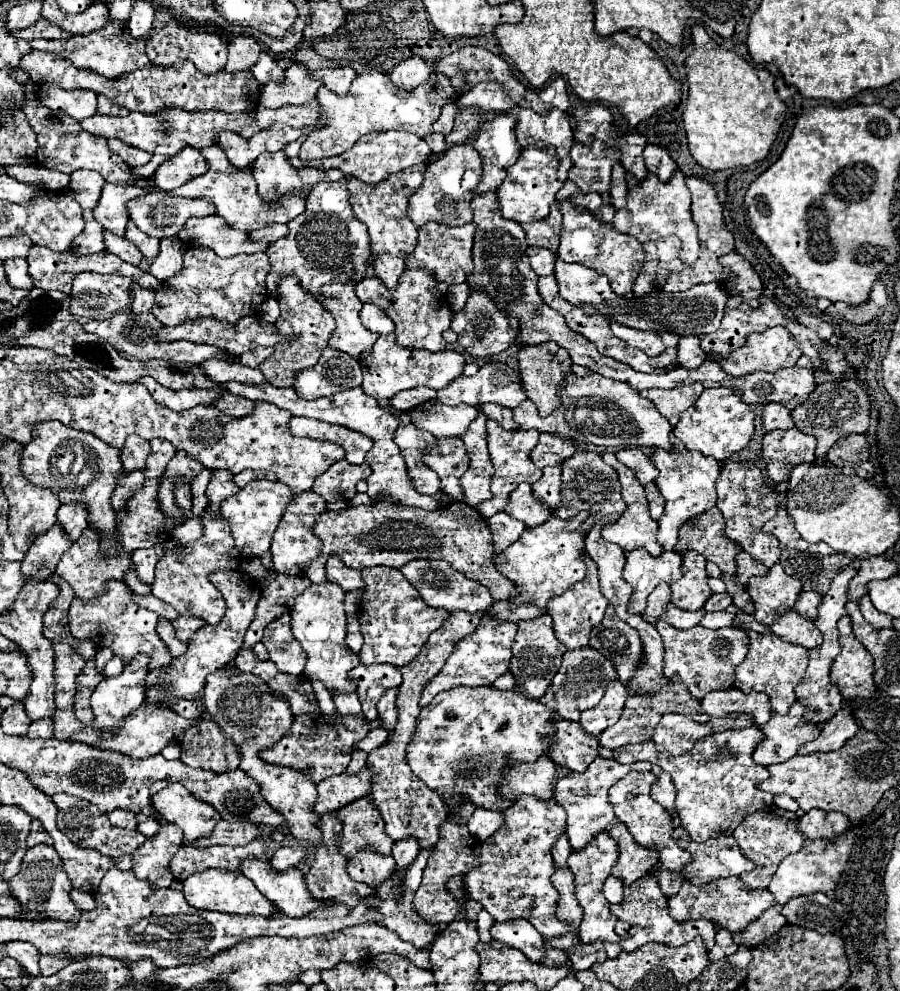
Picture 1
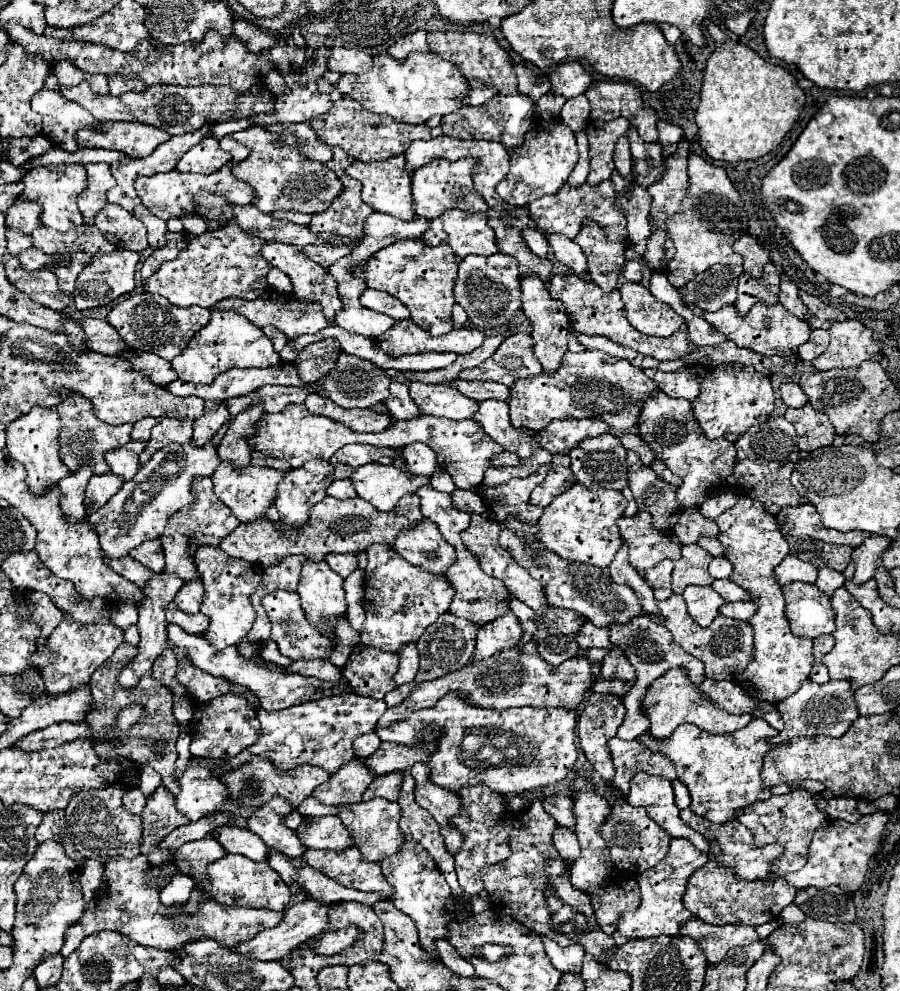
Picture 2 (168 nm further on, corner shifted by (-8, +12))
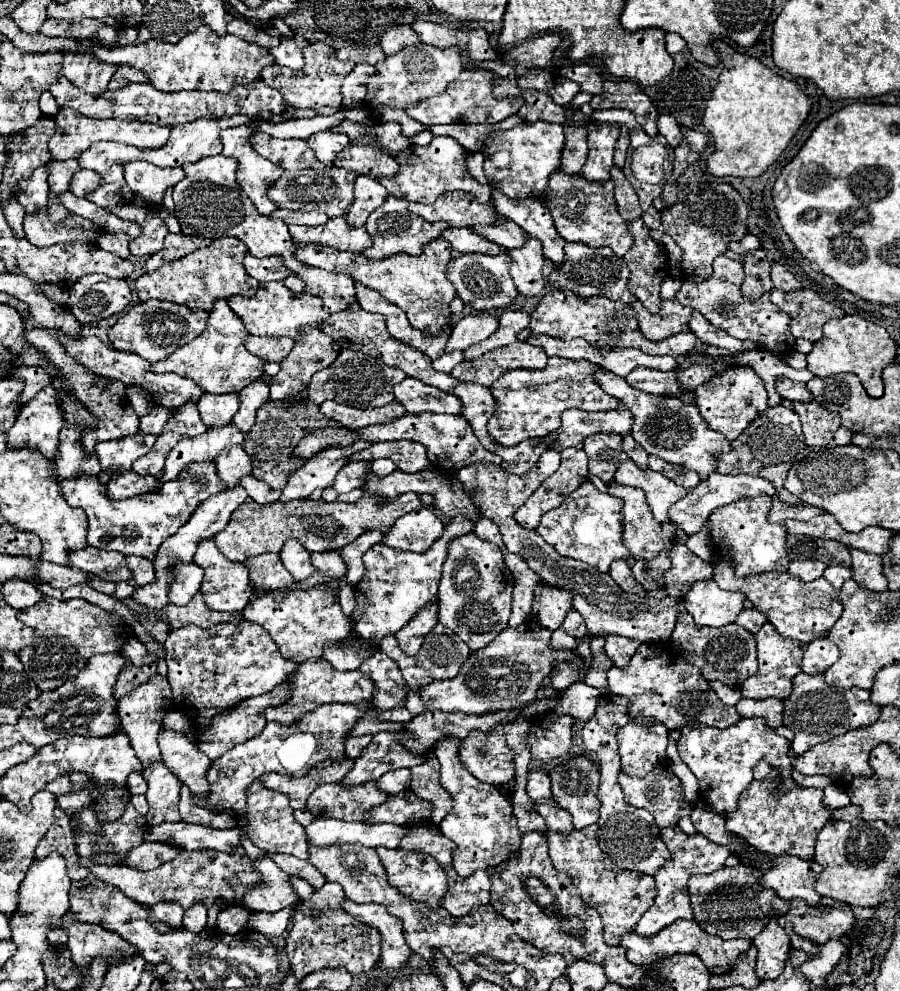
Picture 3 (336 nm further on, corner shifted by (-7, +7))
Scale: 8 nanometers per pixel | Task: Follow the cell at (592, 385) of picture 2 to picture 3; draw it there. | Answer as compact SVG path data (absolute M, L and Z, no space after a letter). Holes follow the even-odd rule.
M549 357L547 367L541 371L525 371L525 369L513 369L507 371L505 375L501 375L501 379L497 379L489 391L495 395L495 413L489 419L487 427L489 427L489 435L497 445L503 447L511 447L515 443L521 443L527 437L547 437L549 433L553 433L559 423L561 423L561 413L567 409L581 409L581 411L611 411L617 407L617 399L605 395L605 391L601 387L597 387L597 383L593 381L591 373L597 371L599 367L595 363L589 361L571 361L571 359L563 359L563 357Z

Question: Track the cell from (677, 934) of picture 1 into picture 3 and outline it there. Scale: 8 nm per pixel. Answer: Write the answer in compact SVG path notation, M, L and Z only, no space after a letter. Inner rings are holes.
M679 827L661 829L661 839L665 841L665 845L671 853L671 861L665 863L665 867L661 867L661 871L657 871L657 875L655 875L655 883L657 883L655 903L641 917L641 921L635 927L635 933L645 935L645 937L657 935L657 931L665 929L667 925L671 925L677 919L691 919L693 915L691 915L691 905L689 905L689 895L687 895L687 879L695 873L717 871L719 867L725 865L725 859L731 855L731 851L727 847L705 839L701 833L685 835Z

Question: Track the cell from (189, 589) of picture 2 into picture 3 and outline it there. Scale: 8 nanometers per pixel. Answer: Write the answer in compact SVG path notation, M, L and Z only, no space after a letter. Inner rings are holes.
M177 563L173 567L175 583L169 583L169 601L173 605L185 605L199 591L203 581L203 571L195 563Z

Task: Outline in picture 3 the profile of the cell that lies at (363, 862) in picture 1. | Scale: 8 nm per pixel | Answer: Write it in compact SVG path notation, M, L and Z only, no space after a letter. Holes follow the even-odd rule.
M375 781L363 783L363 787L345 787L341 783L329 783L317 787L311 793L307 809L315 817L363 821L363 811L369 811L373 805L381 805L385 799L387 795L379 791Z

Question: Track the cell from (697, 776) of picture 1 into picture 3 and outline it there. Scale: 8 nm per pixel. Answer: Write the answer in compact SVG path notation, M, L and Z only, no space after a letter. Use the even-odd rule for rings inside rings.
M741 719L733 727L717 729L717 727L683 727L679 739L679 755L683 763L691 769L691 773L699 779L701 799L705 799L717 815L729 817L737 809L737 799L741 791L745 791L753 779L753 767L765 759L773 767L779 769L783 785L795 785L791 777L791 761L789 761L789 741L777 735L771 727L767 727L761 719Z

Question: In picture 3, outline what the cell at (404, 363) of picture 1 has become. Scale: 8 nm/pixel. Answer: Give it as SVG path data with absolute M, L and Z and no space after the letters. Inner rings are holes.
M481 313L463 315L453 327L453 333L447 341L447 351L453 349L465 351L469 345L487 339L497 327L499 327L499 317L495 315L481 315Z

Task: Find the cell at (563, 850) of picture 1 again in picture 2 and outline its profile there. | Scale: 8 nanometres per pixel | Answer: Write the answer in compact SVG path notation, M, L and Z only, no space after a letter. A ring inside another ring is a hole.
M552 796L546 798L544 810L558 822L558 826L568 828L568 830L576 830L576 822L574 822L574 800L572 798L564 798L564 796Z

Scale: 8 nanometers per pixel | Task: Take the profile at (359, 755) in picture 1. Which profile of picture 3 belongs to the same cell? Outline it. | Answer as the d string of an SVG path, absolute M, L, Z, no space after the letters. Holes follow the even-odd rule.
M363 735L363 737L349 737L345 741L345 755L351 759L357 759L357 755L361 755L361 751L373 741L373 737Z

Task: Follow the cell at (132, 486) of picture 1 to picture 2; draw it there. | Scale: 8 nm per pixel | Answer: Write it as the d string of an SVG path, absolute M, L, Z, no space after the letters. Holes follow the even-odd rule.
M128 442L126 446L118 448L118 450L110 450L106 454L106 462L112 470L112 474L122 476L126 482L134 478L140 462L138 462L138 454L144 450L144 442Z

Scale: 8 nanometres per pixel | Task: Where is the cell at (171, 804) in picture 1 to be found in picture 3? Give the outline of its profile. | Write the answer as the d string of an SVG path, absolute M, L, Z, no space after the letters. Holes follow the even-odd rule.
M161 727L157 739L165 765L191 789L193 795L207 795L207 771L211 761L193 743L189 743L183 733L169 727Z

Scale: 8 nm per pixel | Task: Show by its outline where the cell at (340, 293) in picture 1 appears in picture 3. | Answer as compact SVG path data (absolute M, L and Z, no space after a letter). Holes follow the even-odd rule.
M387 199L383 207L373 211L365 223L369 235L373 237L373 247L363 251L371 259L383 259L385 253L407 253L407 255L421 255L423 247L441 237L441 231L447 229L447 223L429 223L399 205L397 199Z

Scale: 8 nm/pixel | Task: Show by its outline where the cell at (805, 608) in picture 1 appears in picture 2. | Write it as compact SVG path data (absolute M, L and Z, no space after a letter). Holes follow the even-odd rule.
M820 568L818 570L818 580L814 582L824 594L832 596L834 590L838 590L840 586L844 586L844 576L842 572L836 572L832 568Z

